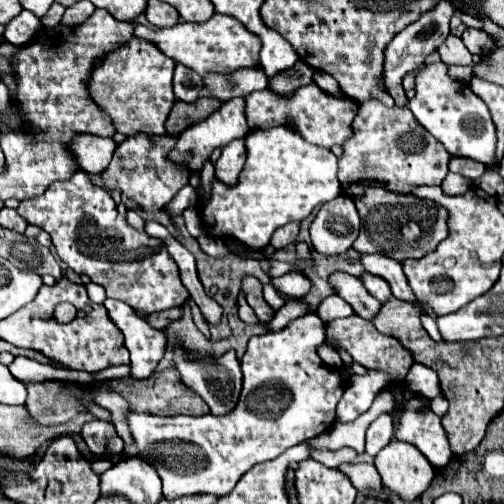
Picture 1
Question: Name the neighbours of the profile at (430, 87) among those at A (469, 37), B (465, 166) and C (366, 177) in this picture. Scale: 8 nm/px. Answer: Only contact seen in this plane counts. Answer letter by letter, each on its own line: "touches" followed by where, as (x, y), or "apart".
A: apart
B: touches (471, 159)
C: touches (428, 131)

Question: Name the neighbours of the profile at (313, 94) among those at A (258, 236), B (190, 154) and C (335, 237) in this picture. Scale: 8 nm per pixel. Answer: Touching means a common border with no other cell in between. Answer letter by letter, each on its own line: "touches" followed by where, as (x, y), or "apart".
A: touches (308, 141)
B: touches (244, 114)
C: apart

